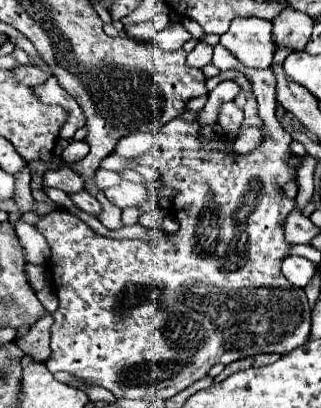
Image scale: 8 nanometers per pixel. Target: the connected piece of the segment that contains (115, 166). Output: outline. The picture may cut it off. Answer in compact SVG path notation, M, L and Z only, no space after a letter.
M111 153L109 157L105 157L103 161L101 161L101 169L111 169L111 171L121 171L121 169L125 169L127 167L127 163L135 163L133 159L121 159L121 157L117 157L115 153Z

